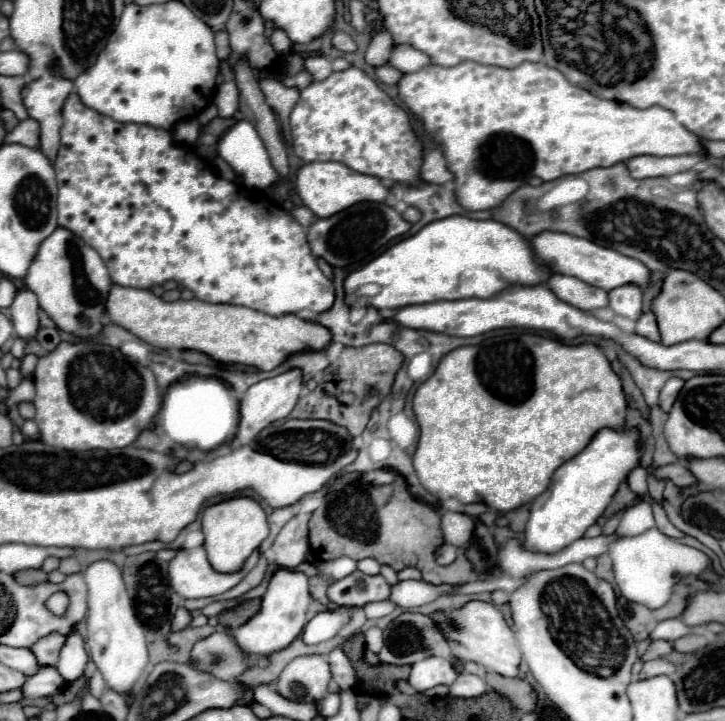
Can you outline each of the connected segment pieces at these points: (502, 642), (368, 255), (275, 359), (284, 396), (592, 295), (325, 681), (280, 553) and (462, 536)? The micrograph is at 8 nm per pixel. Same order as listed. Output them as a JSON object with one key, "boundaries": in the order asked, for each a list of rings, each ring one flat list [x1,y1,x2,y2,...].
{"boundaries":[[[471,600,455,610,433,612,431,618,435,628,447,638,449,648,457,660,473,660,477,664,483,664,487,672,497,672,501,676,517,676,521,650,517,646,513,630,507,626,503,614,495,604]],[[359,202,327,220,315,220,307,228,307,240,313,256,327,260,331,266,359,266,379,256,393,238,409,228,411,224,393,206,385,202]],[[113,284,105,300,105,316,133,332,143,342,159,350,197,350,225,364,245,364,259,370,277,368,289,354,305,348,323,350,331,336,329,330,301,320,295,314,269,316,245,306,209,304,203,300,177,300,165,302,151,290,137,290]],[[291,368,279,376,273,376,273,378,265,378,257,384,253,384,241,398,241,404,239,404,239,412,241,412,241,420,239,420,239,430,237,430,237,436,233,438,233,442,229,444,231,448,235,446,245,446,249,444,263,428,267,428,269,424,277,422,277,420,283,420,291,414,291,410,295,408,297,400,299,400,299,394,303,390,303,370,301,368]],[[551,274,545,284,559,300,565,300,567,304,573,304,579,310,589,312,589,310,605,308,609,304,607,292,605,292,605,302,603,302,603,290,601,288,593,288,591,284,585,284,573,276]],[[311,654,291,660,275,682,275,690,295,702,315,702,327,696,331,680,325,656]],[[297,514,277,534,277,538,273,542,273,552,275,552,275,562,279,568,293,570,311,552,307,520,309,520,307,514]],[[445,512,441,520,443,536,447,544,453,544,457,548,469,548,471,536,475,532,475,520,467,514,457,514,457,512]]]}

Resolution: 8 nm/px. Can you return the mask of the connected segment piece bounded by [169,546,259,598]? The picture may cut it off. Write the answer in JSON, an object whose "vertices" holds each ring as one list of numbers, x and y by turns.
{"vertices":[[193,548,193,550,179,550,177,556,169,562,169,582,173,584,173,590,181,598,205,598,205,596,219,596,233,586,241,582,241,578,257,564,259,552,255,550,241,570,223,574,211,568,205,548]]}

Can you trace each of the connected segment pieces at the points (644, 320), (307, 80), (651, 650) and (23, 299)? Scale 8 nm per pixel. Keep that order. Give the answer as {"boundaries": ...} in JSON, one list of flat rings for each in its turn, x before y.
{"boundaries":[[[653,312,641,314,641,318,637,320,637,326,635,326,635,332,639,336,645,336,651,342,659,342,659,330,657,330,657,322,655,322]],[[303,70,303,72,299,72,299,74,287,76,287,78,283,80,283,84,285,84,287,88,297,88,297,90,303,90,305,86,309,86,309,84,311,84,311,74]],[[653,640,653,642,649,644,649,648,647,648,647,652,641,656,641,662,647,662,647,660,659,658,659,656,663,658,663,656,667,656,671,650,673,650,671,642,665,642,665,640]],[[21,286,15,294,9,310,11,310,15,334,19,338,25,338,25,340,35,338,35,334,37,334,37,310,39,310,35,292,31,292,27,286]]]}

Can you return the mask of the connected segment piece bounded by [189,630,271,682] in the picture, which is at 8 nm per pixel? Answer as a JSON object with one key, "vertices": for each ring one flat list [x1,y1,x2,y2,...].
{"vertices":[[215,630,211,636,195,642,189,664,197,670,213,674,219,680,231,682,253,666,267,668,271,664,271,656,247,654,235,638,223,630]]}

